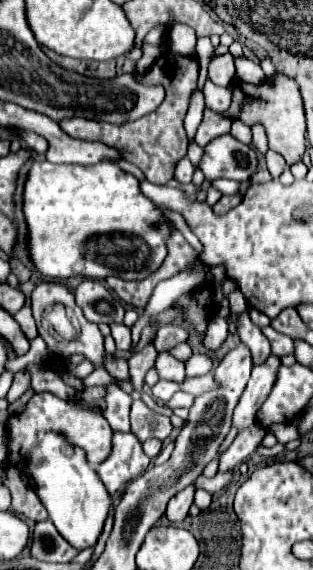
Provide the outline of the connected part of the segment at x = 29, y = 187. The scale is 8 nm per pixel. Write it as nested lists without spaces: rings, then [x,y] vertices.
[[[46,160],[34,162],[24,184],[22,210],[28,226],[28,256],[42,276],[118,276],[122,280],[142,280],[160,268],[166,258],[168,222],[162,214],[162,208],[140,192],[138,180],[132,174],[120,170],[112,162],[100,162],[88,168],[72,164],[50,164]]]

